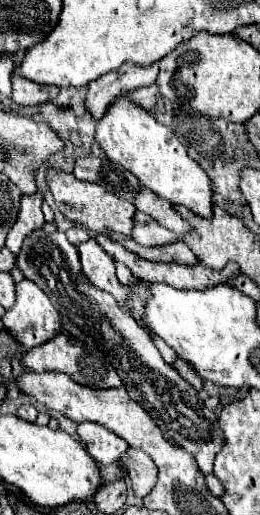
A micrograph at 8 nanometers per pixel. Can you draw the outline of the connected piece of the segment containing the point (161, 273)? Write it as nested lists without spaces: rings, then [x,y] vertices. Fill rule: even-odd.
[[[96,235],[96,243],[108,255],[112,255],[114,261],[124,263],[132,273],[136,273],[136,277],[140,277],[144,281],[168,283],[176,289],[206,289],[206,287],[224,283],[230,275],[240,273],[236,269],[236,265],[228,265],[228,269],[216,271],[216,269],[210,269],[210,267],[200,265],[200,263],[194,265],[194,267],[176,265],[176,263],[152,263],[152,261],[146,261],[146,259],[138,257],[136,253],[128,251],[120,243],[110,241],[104,235]]]

